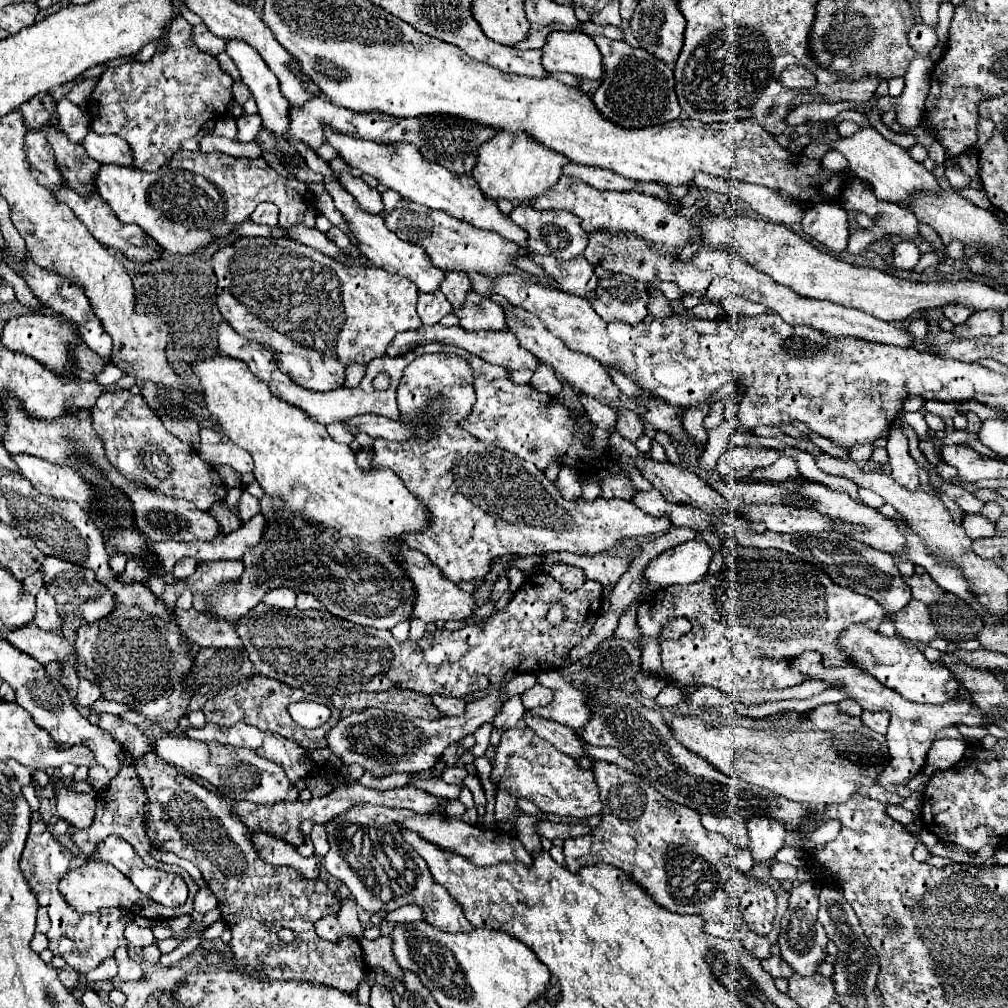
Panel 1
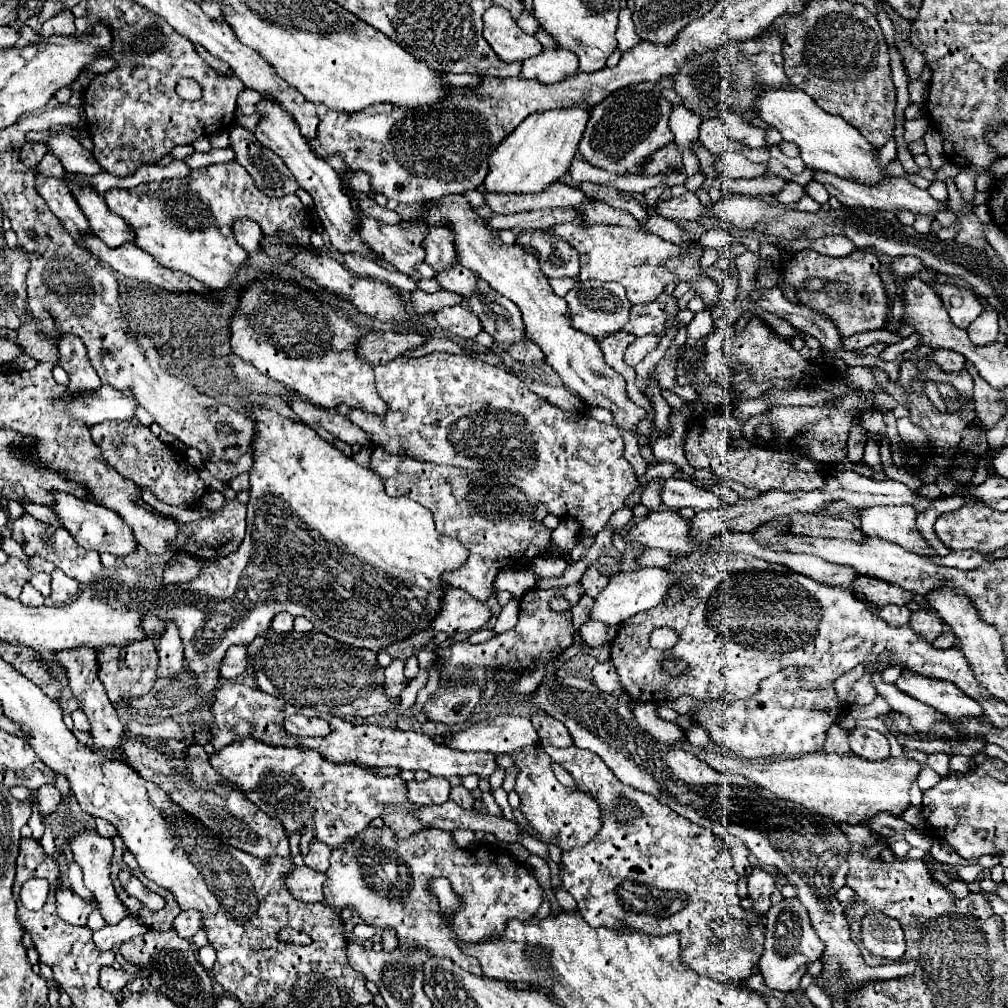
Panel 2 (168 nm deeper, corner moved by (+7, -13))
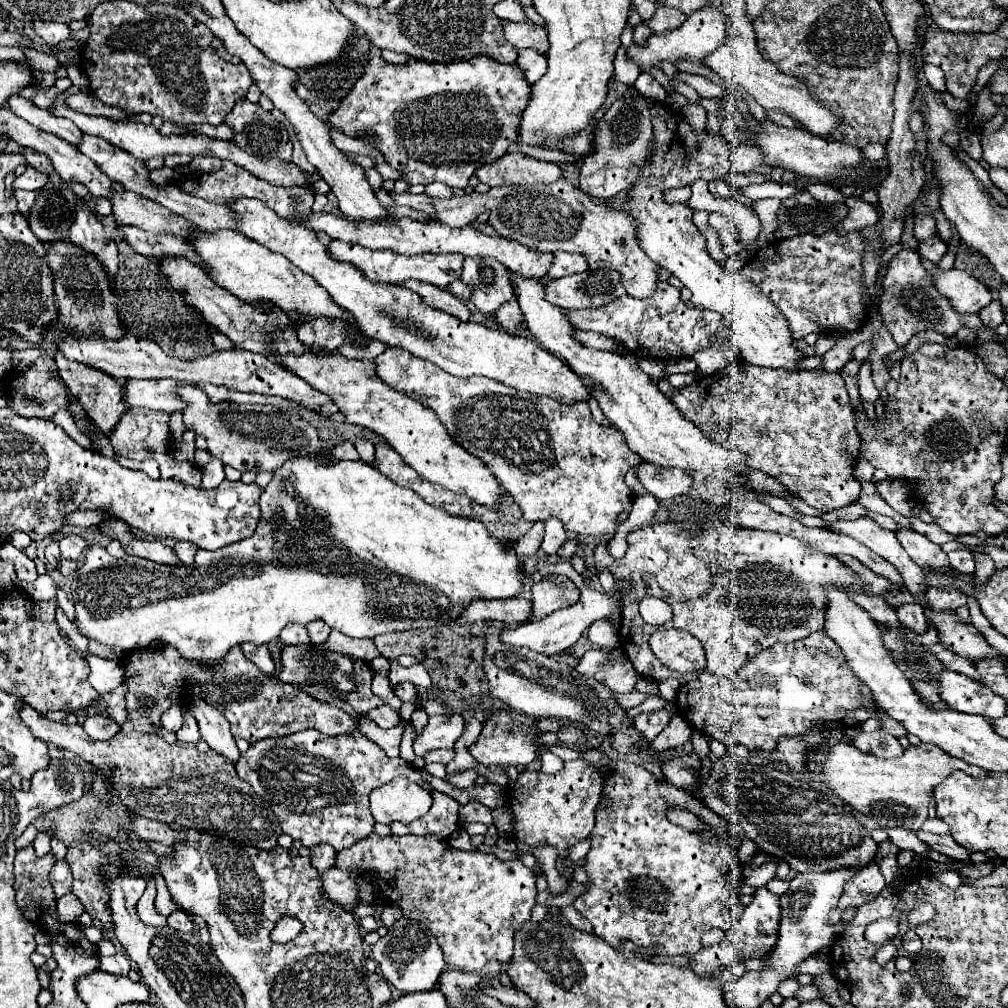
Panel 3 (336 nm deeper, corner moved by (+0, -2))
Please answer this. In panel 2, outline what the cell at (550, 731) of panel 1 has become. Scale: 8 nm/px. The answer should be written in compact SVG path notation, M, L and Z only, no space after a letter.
M543 746L543 750L553 762L571 772L579 790L599 802L601 808L603 826L597 836L585 846L567 850L561 856L559 876L563 888L577 900L577 910L583 920L593 928L619 928L627 924L653 936L679 932L683 962L695 972L719 982L747 980L763 953L765 924L763 916L757 916L757 933L751 927L749 936L753 942L749 946L719 939L709 928L715 916L719 922L729 918L745 920L743 914L748 915L739 906L741 898L737 894L738 875L733 869L733 856L717 848L721 844L713 832L677 816L653 796L623 784L613 776L611 768L589 750L575 746Z

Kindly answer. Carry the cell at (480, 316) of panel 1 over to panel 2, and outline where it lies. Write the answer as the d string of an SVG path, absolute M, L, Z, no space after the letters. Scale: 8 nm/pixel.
M465 306L443 308L441 312L435 314L435 320L443 332L461 336L467 340L475 338L483 330L477 316L473 316L473 312L469 312L469 308L465 308Z

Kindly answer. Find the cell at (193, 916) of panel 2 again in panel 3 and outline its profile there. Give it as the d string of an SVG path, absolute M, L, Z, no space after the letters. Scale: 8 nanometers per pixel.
M178 909L168 917L168 927L176 929L176 931L182 931L182 933L192 933L194 923L192 923L192 917L186 911Z

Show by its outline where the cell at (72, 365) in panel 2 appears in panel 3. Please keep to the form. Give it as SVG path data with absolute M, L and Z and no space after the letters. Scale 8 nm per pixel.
M56 353L54 355L54 361L56 361L56 367L58 367L60 377L64 379L64 383L72 391L72 395L76 395L76 399L82 403L88 419L98 427L100 433L110 435L112 429L116 427L116 423L120 421L120 417L126 411L126 405L120 401L122 387L118 385L118 381L112 379L112 377L108 377L106 373L100 373L96 369L90 369L88 365L80 365L80 363L68 361L68 359L64 359L62 353Z

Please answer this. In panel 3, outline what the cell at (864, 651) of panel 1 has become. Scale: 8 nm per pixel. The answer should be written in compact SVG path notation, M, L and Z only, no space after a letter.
M944 671L938 679L940 697L960 713L982 715L988 719L1000 719L1006 715L1004 697L996 695L984 683L964 677L962 673Z

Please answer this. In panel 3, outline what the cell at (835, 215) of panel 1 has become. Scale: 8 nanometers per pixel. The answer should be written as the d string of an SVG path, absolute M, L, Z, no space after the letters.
M852 197L852 211L840 223L840 233L850 233L850 231L860 231L864 227L870 227L878 221L878 217L880 213L874 205L862 201L860 197Z

